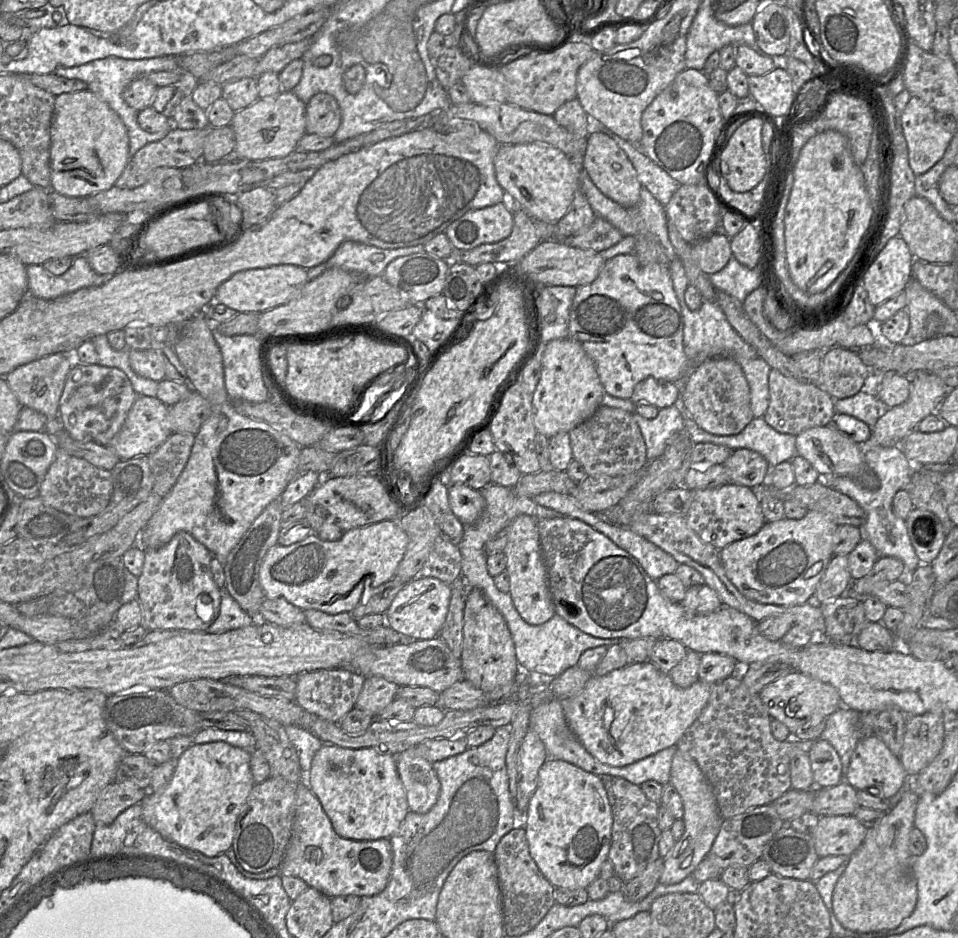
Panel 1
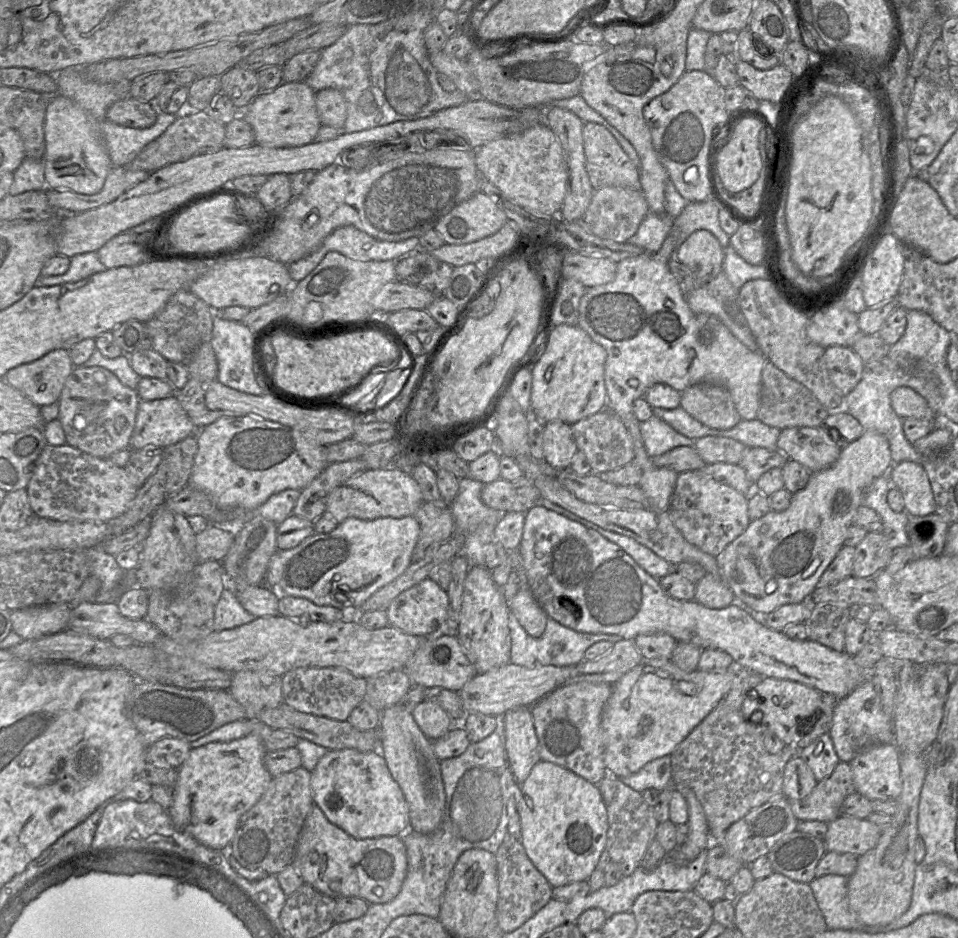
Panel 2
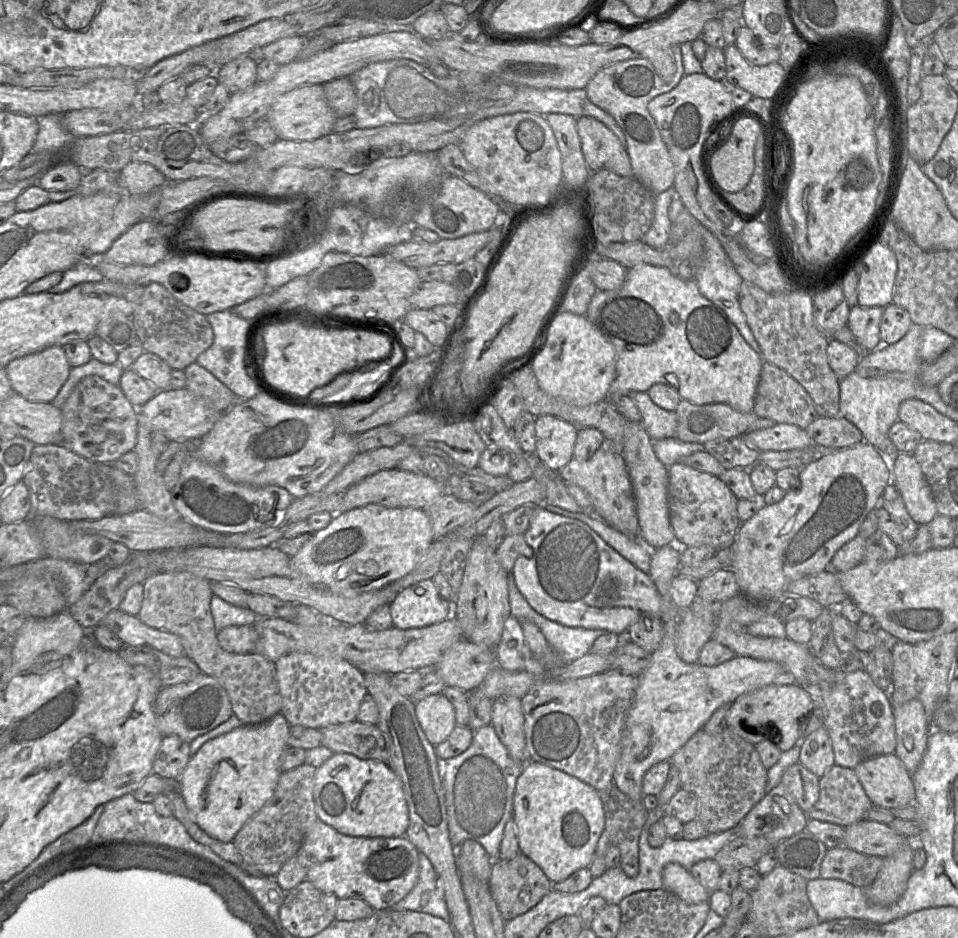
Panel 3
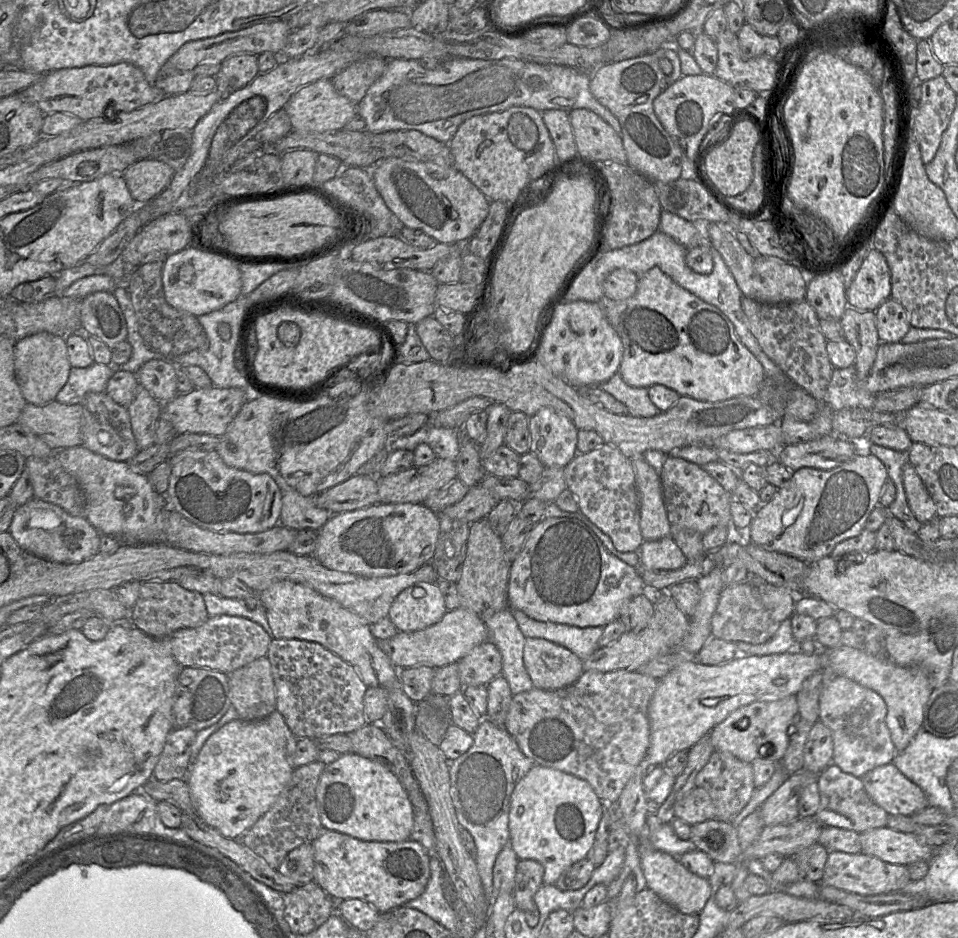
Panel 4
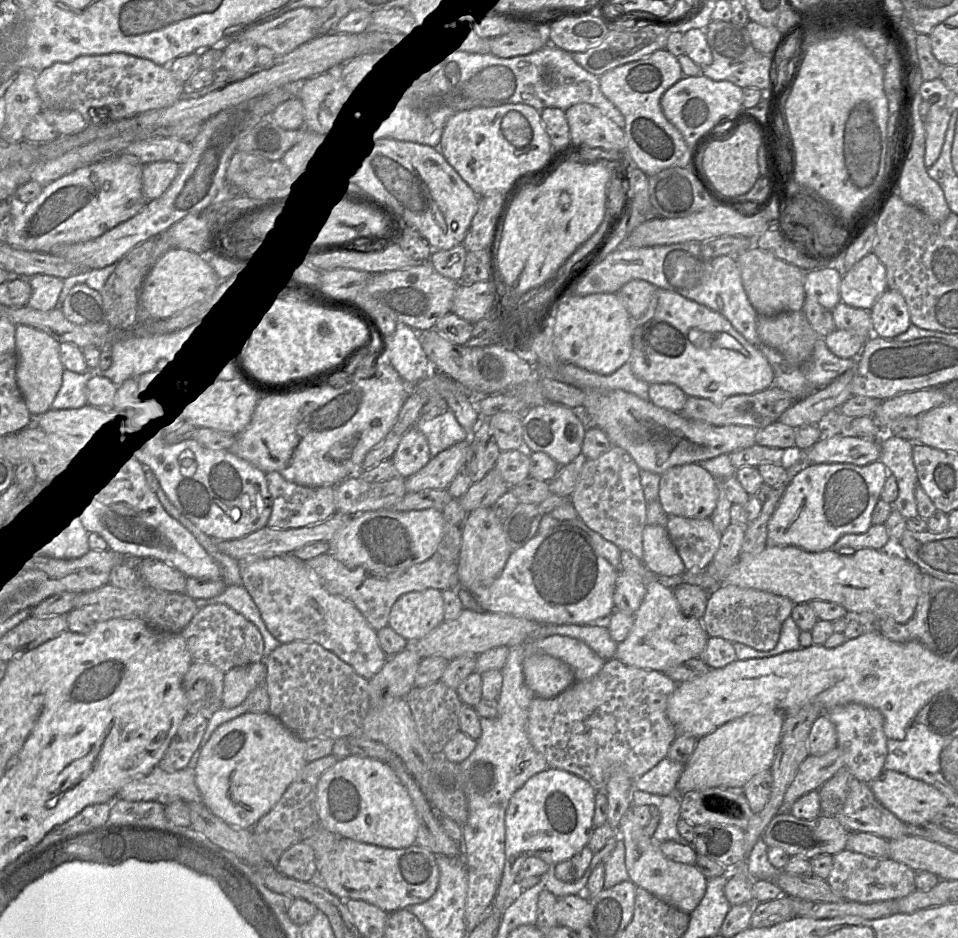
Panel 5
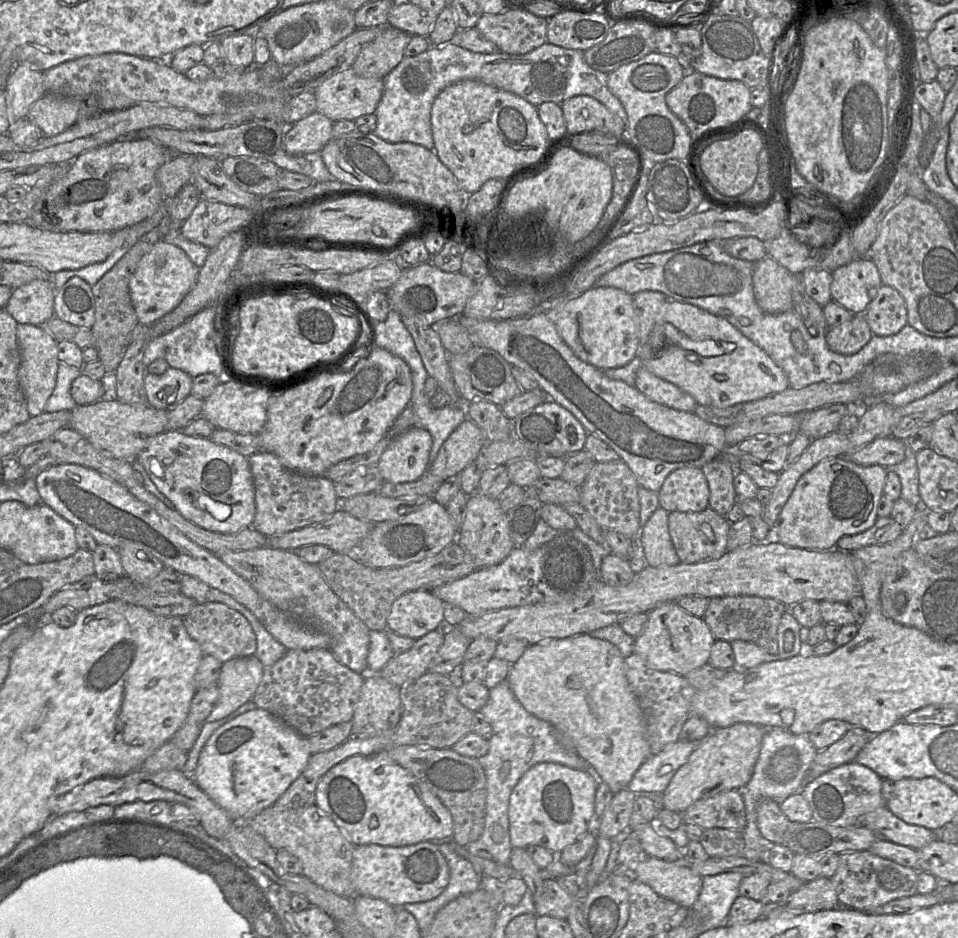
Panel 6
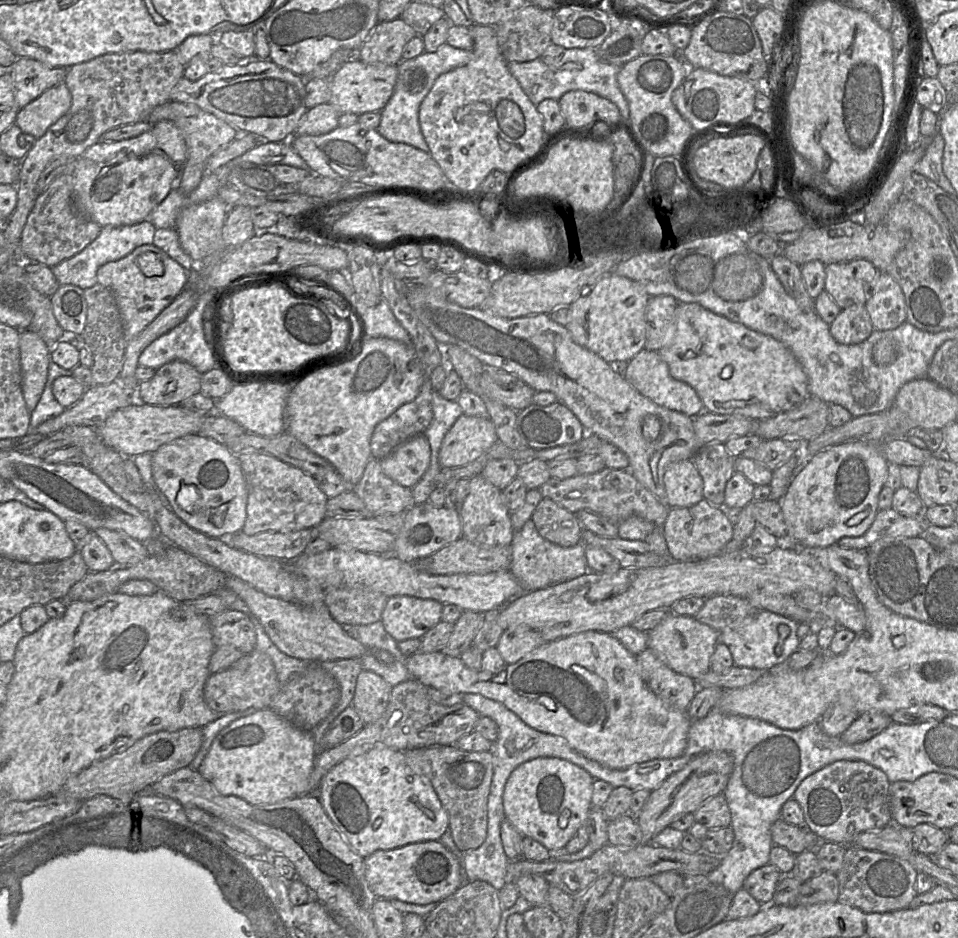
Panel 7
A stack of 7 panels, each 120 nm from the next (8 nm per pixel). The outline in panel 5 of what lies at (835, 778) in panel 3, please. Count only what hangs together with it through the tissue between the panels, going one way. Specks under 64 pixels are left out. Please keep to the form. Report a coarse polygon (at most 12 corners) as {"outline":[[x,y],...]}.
{"outline":[[849,782],[834,817],[849,832],[888,841],[908,825],[876,799],[869,784]]}

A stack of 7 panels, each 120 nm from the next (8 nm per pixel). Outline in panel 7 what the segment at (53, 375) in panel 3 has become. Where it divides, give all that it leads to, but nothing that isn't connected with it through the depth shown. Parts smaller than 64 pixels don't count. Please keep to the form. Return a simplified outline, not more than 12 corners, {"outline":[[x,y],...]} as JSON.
{"outline":[[20,331],[22,394],[32,412],[45,388],[51,351]]}

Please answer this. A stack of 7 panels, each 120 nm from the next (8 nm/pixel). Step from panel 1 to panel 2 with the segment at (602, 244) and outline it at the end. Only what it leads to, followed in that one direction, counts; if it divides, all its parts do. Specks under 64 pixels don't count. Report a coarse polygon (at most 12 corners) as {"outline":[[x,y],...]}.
{"outline":[[641,189],[594,190],[582,221],[624,243],[649,206]]}

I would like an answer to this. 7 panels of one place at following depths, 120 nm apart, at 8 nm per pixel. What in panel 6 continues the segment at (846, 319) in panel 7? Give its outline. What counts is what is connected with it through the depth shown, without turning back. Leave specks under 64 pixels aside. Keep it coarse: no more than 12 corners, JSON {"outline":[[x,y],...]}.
{"outline":[[864,314],[826,331],[831,350],[859,352],[872,332]]}

